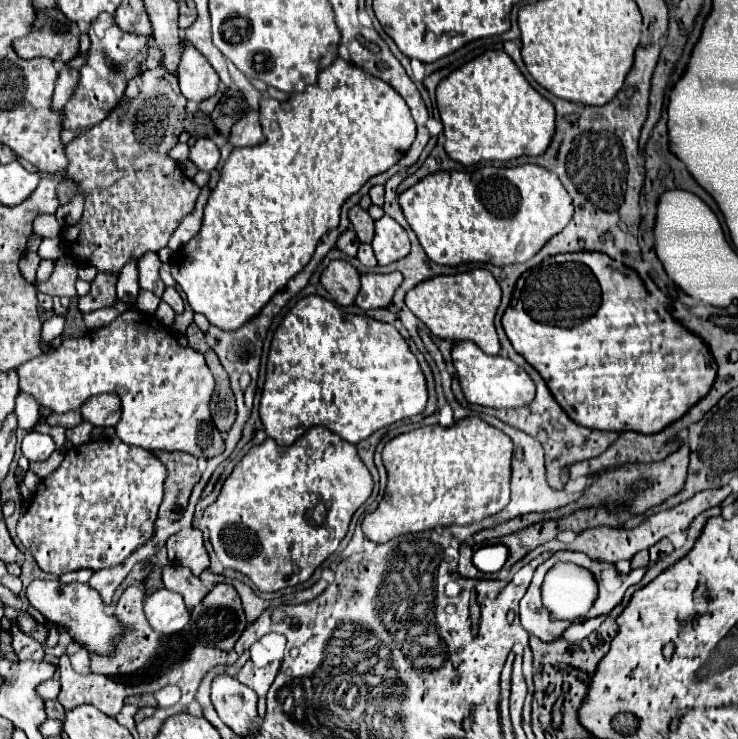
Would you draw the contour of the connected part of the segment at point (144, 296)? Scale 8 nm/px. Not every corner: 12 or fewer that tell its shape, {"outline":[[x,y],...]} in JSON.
{"outline":[[143,288],[135,306],[141,312],[155,314],[161,298]]}

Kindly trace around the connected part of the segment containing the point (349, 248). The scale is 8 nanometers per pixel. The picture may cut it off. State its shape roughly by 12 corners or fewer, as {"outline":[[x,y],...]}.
{"outline":[[347,228],[337,238],[337,250],[357,256],[357,234]]}

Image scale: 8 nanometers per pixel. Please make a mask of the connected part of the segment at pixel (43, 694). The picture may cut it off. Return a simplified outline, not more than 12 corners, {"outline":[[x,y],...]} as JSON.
{"outline":[[57,678],[45,680],[37,688],[41,700],[53,700],[59,694]]}

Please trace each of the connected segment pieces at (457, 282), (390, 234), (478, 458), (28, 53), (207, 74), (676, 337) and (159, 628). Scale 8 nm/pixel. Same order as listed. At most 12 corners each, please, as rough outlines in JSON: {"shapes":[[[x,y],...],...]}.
{"shapes":[[[475,268],[423,280],[407,308],[437,336],[499,354],[501,288]],[[391,216],[375,220],[371,246],[381,266],[409,254],[409,236]],[[477,416],[399,434],[363,518],[381,544],[509,504],[511,438]],[[59,8],[35,10],[19,58],[77,56],[79,28]],[[191,46],[183,50],[177,78],[183,96],[215,96],[219,76]],[[601,252],[525,270],[501,324],[567,416],[655,434],[717,368]],[[167,588],[147,594],[143,610],[159,634],[189,622],[183,598]]]}

